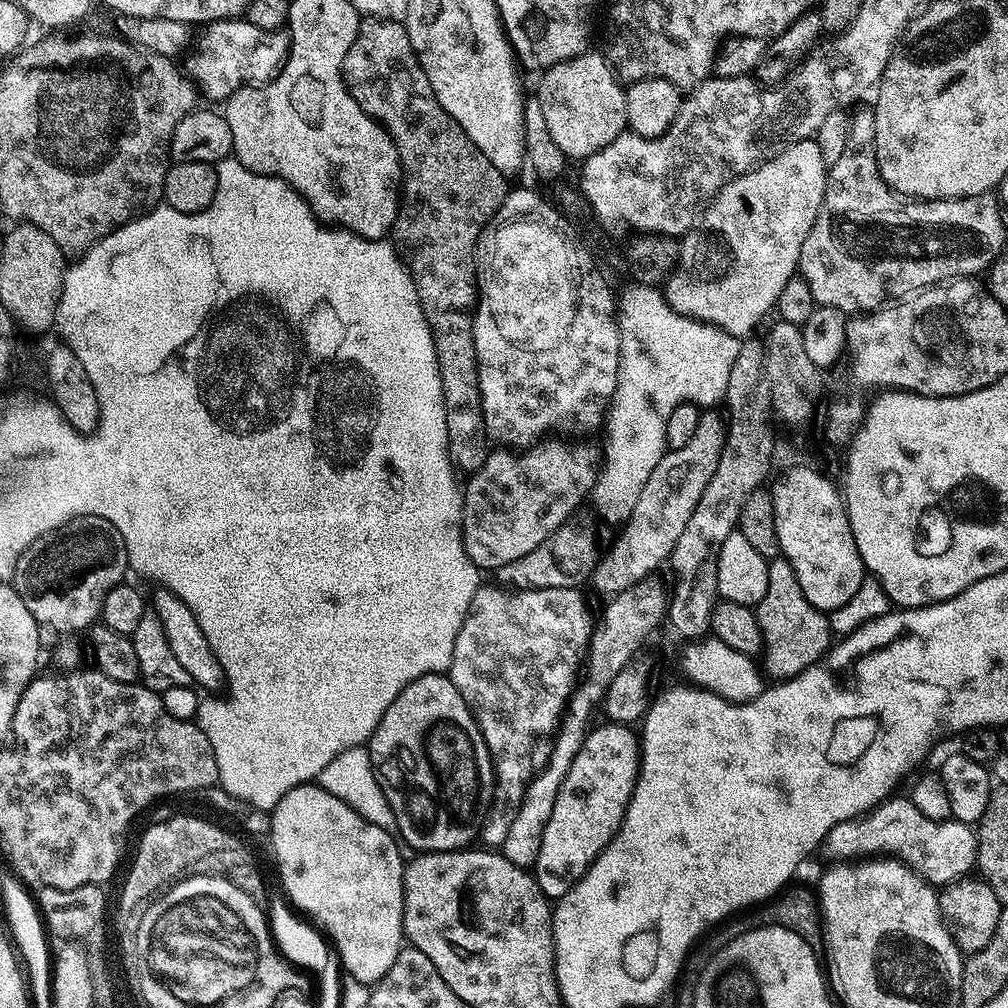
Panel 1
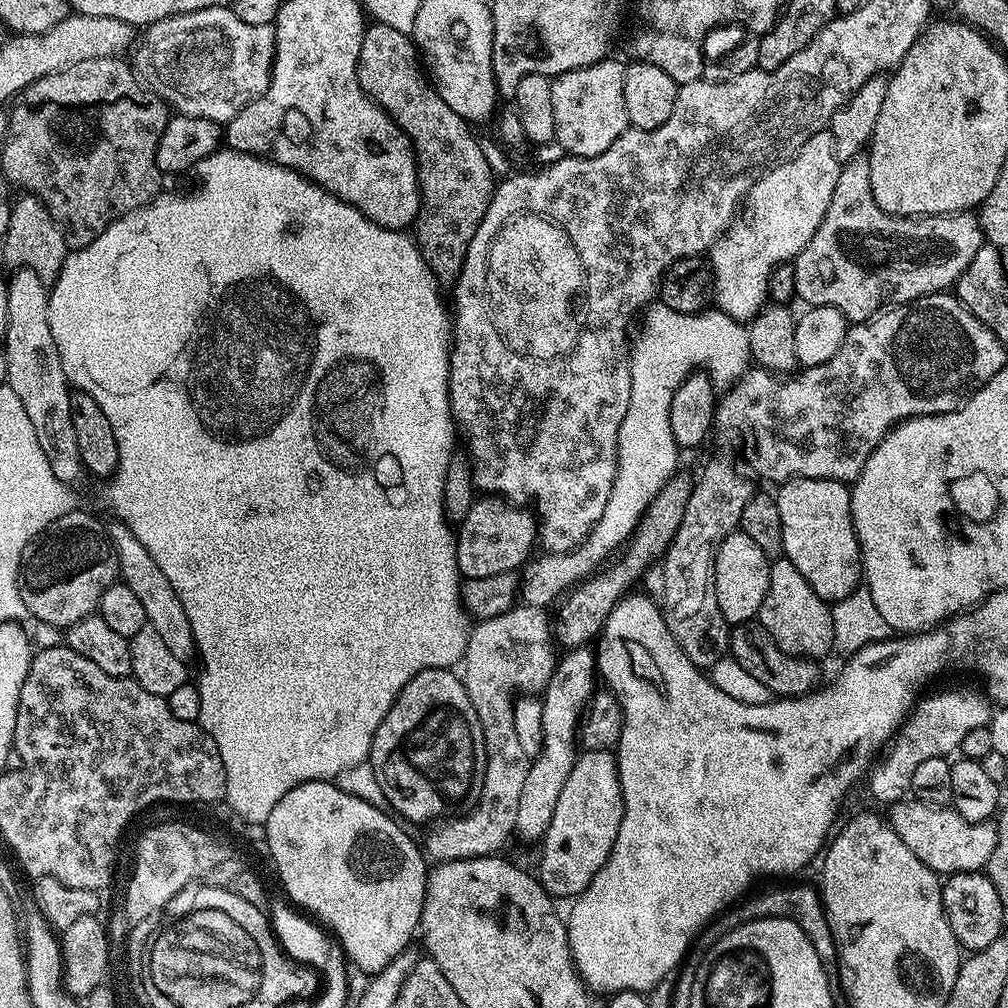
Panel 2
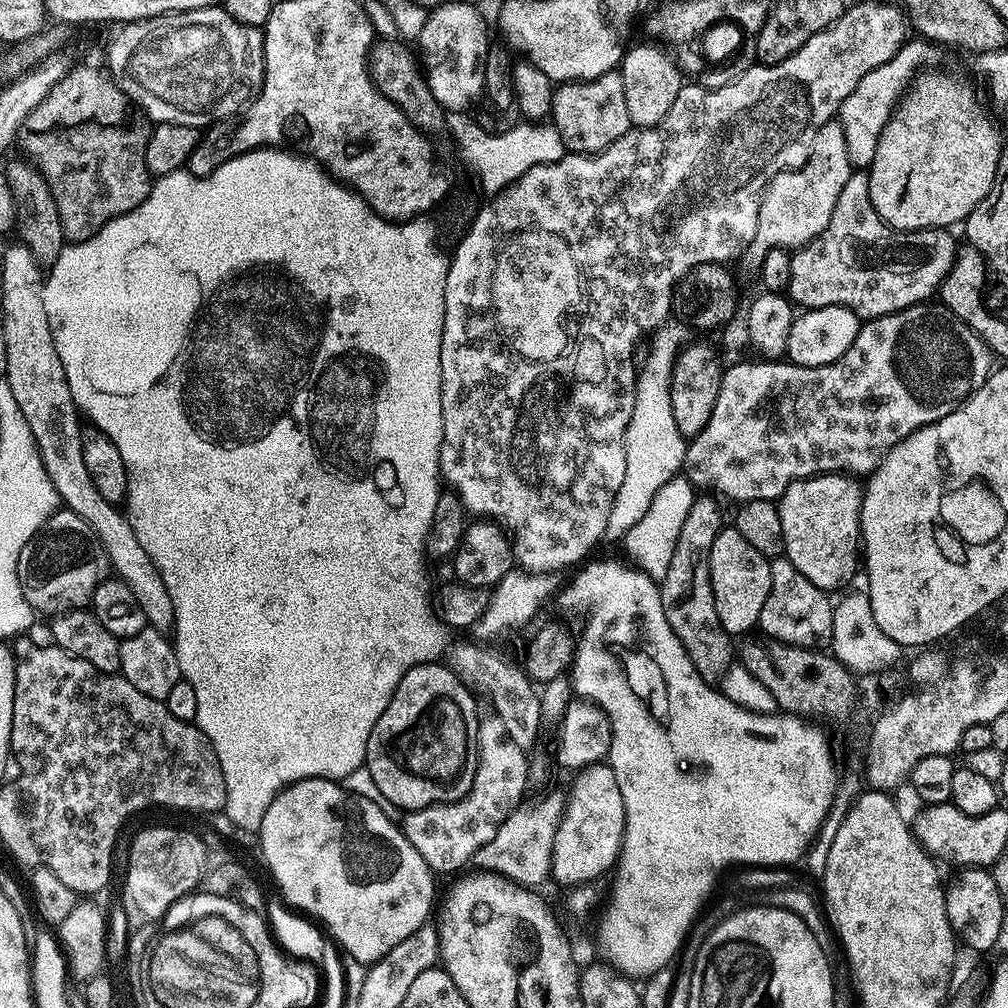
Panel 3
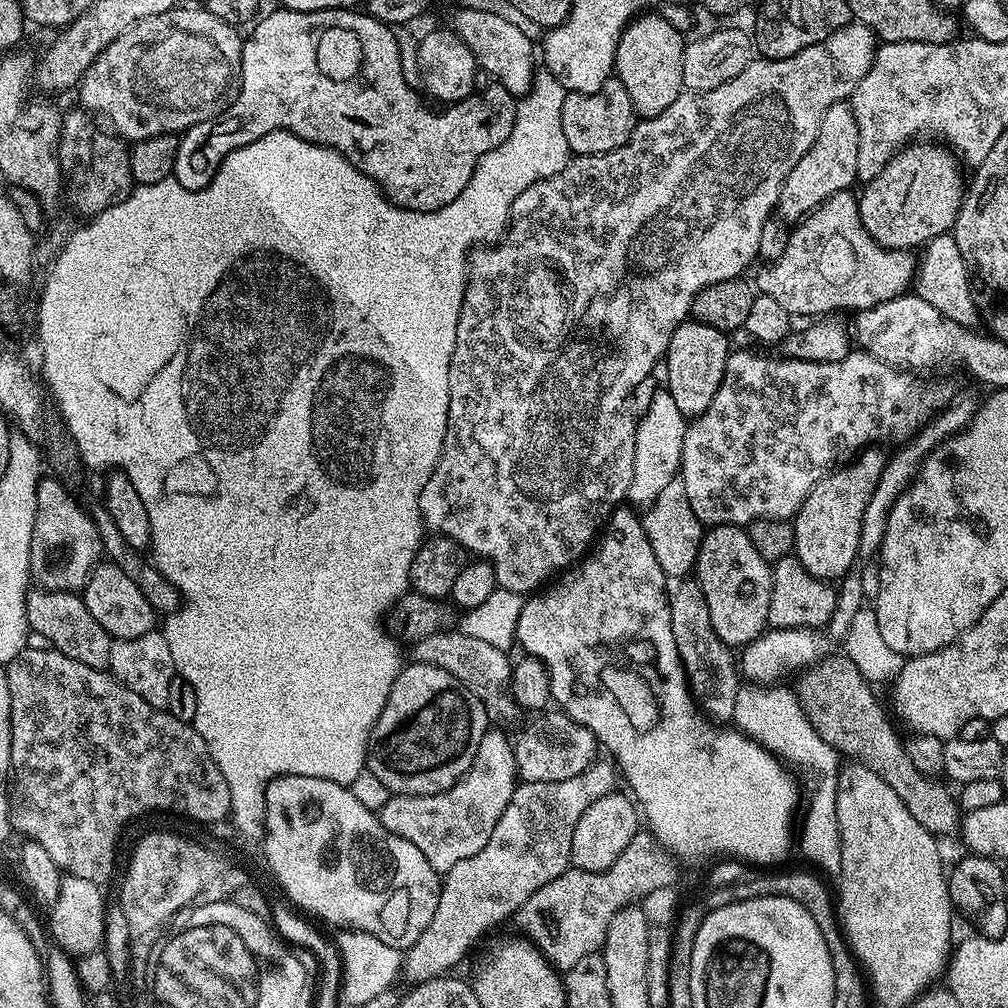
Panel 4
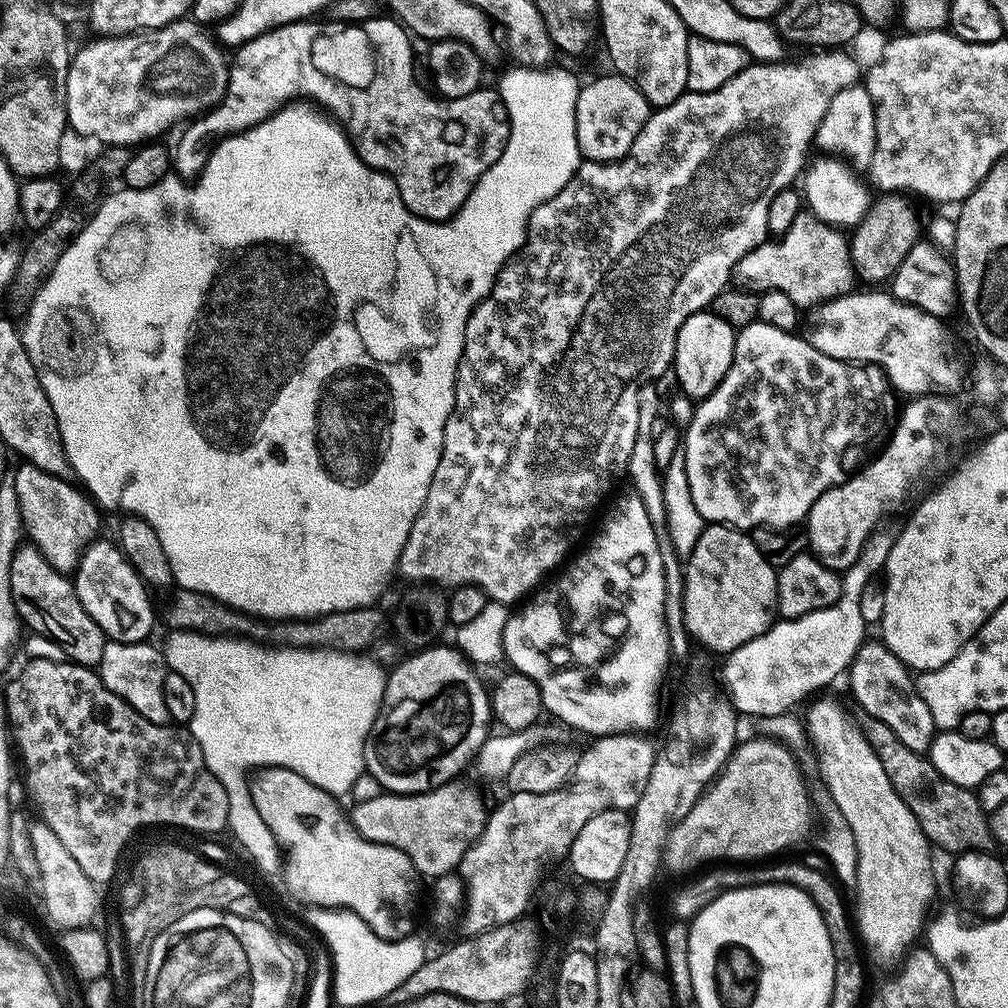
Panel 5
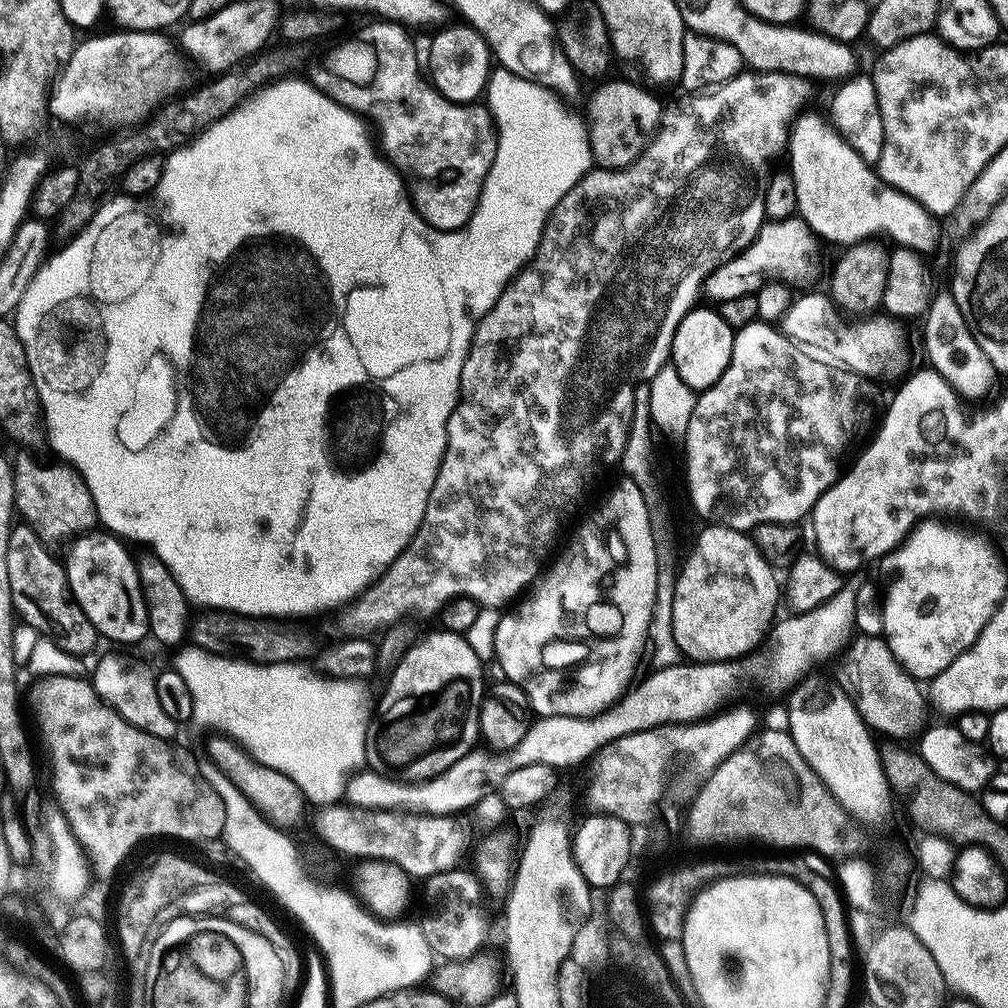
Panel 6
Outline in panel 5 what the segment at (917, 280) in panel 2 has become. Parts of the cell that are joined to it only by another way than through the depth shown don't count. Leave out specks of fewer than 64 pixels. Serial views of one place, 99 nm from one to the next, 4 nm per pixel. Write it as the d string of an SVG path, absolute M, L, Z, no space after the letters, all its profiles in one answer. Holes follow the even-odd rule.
M794 218L790 230L782 238L777 239L779 248L772 248L768 242L757 246L760 252L750 250L745 256L748 260L768 260L768 272L764 272L764 280L768 284L780 284L780 292L787 294L790 302L794 302L801 310L811 309L817 304L825 304L853 291L852 284L858 275L852 264L852 250L843 231L827 224L824 228L812 228L812 224L804 224L804 220Z

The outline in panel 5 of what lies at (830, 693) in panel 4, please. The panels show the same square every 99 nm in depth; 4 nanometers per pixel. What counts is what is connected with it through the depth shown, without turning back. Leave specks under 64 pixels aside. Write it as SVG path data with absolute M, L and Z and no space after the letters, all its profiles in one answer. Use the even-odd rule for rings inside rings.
M869 719L867 723L868 741L886 770L886 778L890 778L890 786L894 786L898 798L906 802L914 818L918 818L929 841L935 847L945 848L955 854L992 852L992 826L986 819L986 813L980 809L975 791L950 782L950 778L942 778L942 774L938 774L938 770L932 765L931 759L927 755L910 750L910 746L902 746L898 734L894 734L890 726L873 719Z

